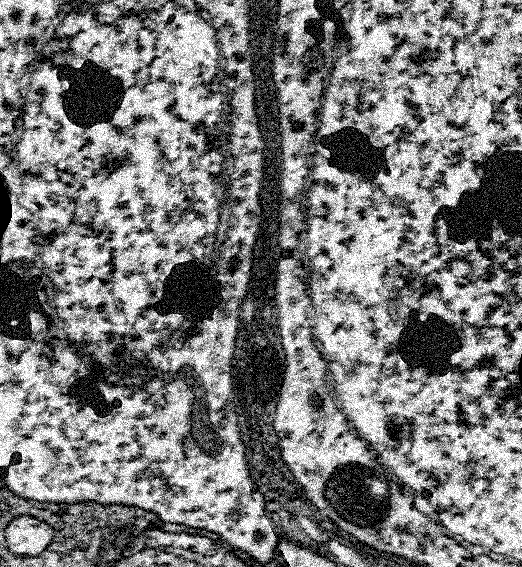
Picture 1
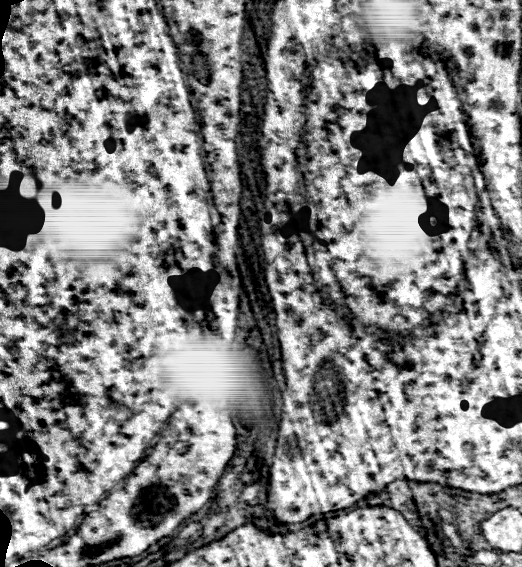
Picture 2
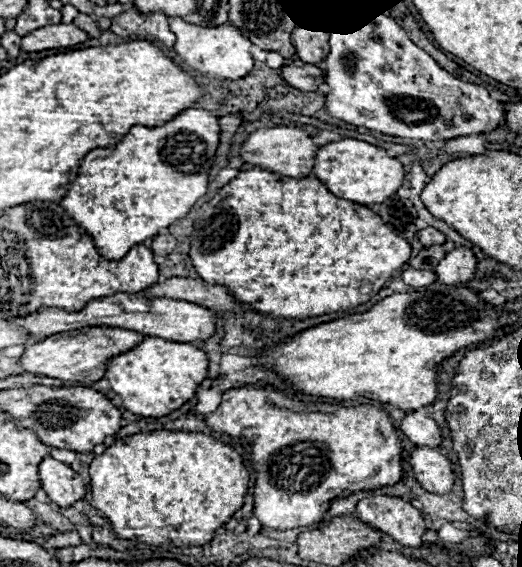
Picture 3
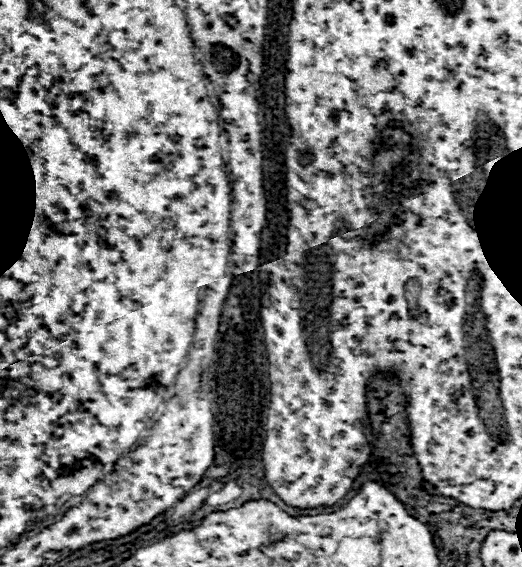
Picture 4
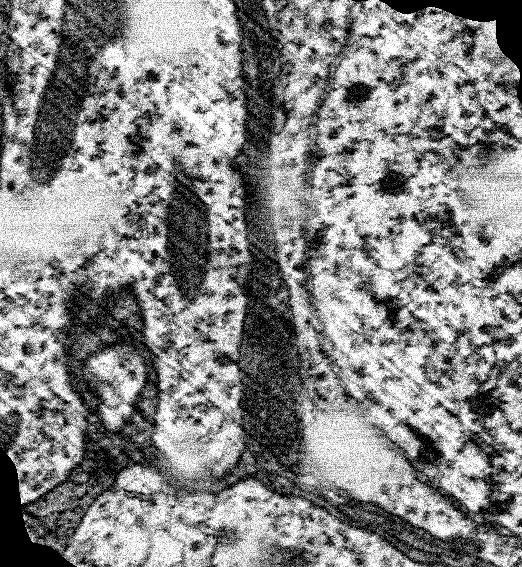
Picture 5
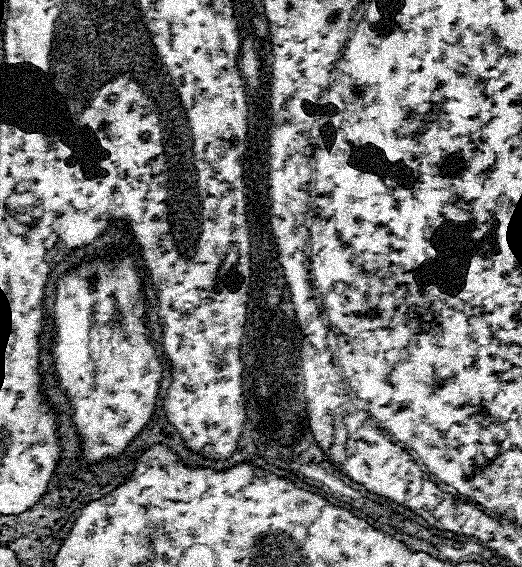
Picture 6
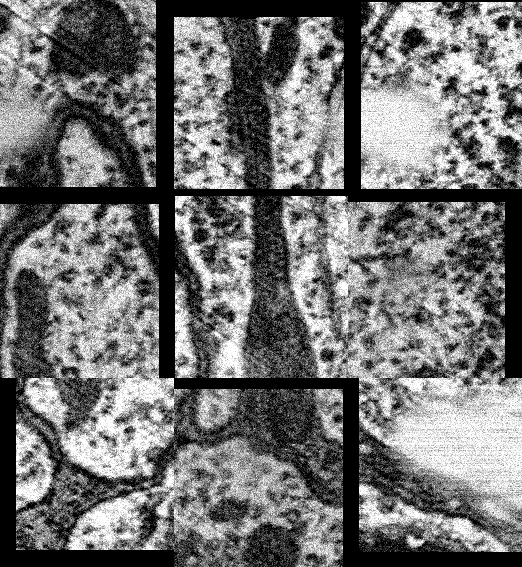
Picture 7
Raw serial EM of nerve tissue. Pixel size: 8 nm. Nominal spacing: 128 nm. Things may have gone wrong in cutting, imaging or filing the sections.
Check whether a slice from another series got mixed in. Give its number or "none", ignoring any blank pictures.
3

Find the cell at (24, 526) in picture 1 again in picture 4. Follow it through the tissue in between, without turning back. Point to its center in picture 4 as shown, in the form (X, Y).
(503, 554)

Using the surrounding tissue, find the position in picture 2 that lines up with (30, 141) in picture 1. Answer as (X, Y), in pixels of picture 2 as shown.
(482, 154)

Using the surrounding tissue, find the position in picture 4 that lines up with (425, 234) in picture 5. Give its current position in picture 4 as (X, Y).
(109, 228)

